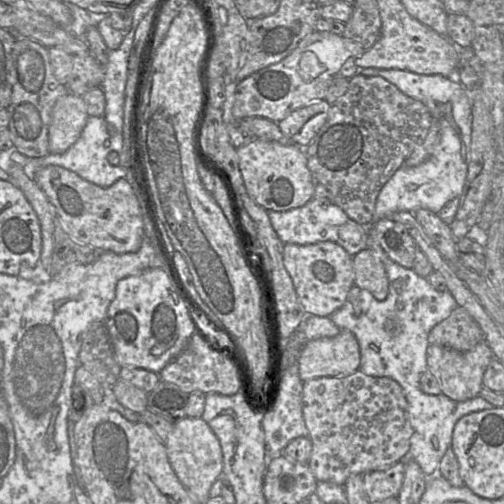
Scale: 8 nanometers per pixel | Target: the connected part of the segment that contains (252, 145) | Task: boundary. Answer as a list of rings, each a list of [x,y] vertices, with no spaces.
[[[253,139],[238,148],[239,168],[249,196],[268,211],[286,211],[301,207],[314,195],[316,181],[308,168],[305,148],[292,143],[288,145],[276,141]]]

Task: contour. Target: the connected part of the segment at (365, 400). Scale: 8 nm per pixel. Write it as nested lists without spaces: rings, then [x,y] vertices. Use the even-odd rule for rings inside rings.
[[[361,371],[344,377],[320,377],[303,382],[302,412],[312,441],[307,463],[316,479],[343,486],[352,475],[386,470],[408,458],[412,428],[407,419],[407,401],[402,387],[388,377],[373,377]]]

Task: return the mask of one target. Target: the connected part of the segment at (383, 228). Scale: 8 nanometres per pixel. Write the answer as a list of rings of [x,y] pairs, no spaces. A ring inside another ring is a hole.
[[[382,218],[367,229],[371,238],[379,243],[392,261],[412,269],[418,249],[414,239],[403,224],[390,218]]]

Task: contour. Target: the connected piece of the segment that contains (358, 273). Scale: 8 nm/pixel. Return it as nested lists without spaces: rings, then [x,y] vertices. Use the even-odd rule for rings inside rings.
[[[365,248],[352,257],[355,273],[354,284],[371,292],[378,300],[388,295],[389,282],[384,266],[372,253]]]

